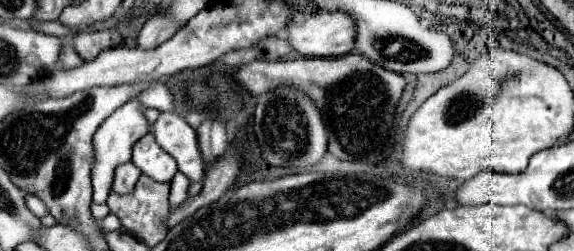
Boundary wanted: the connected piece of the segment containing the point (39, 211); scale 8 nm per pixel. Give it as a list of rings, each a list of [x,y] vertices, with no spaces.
[[[27,194],[27,208],[35,214],[35,216],[47,216],[49,214],[49,208],[45,206],[45,202],[41,202],[39,198],[35,198],[33,194]]]

